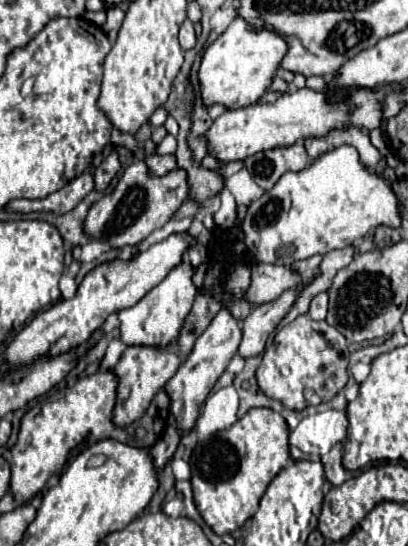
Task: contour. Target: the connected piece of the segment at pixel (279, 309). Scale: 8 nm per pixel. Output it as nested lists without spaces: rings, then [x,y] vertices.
[[[287,290],[277,298],[277,302],[269,302],[269,306],[257,306],[253,312],[243,320],[243,338],[237,348],[237,354],[241,358],[251,358],[257,356],[265,350],[267,338],[275,330],[277,322],[289,312],[297,298],[297,290]]]

